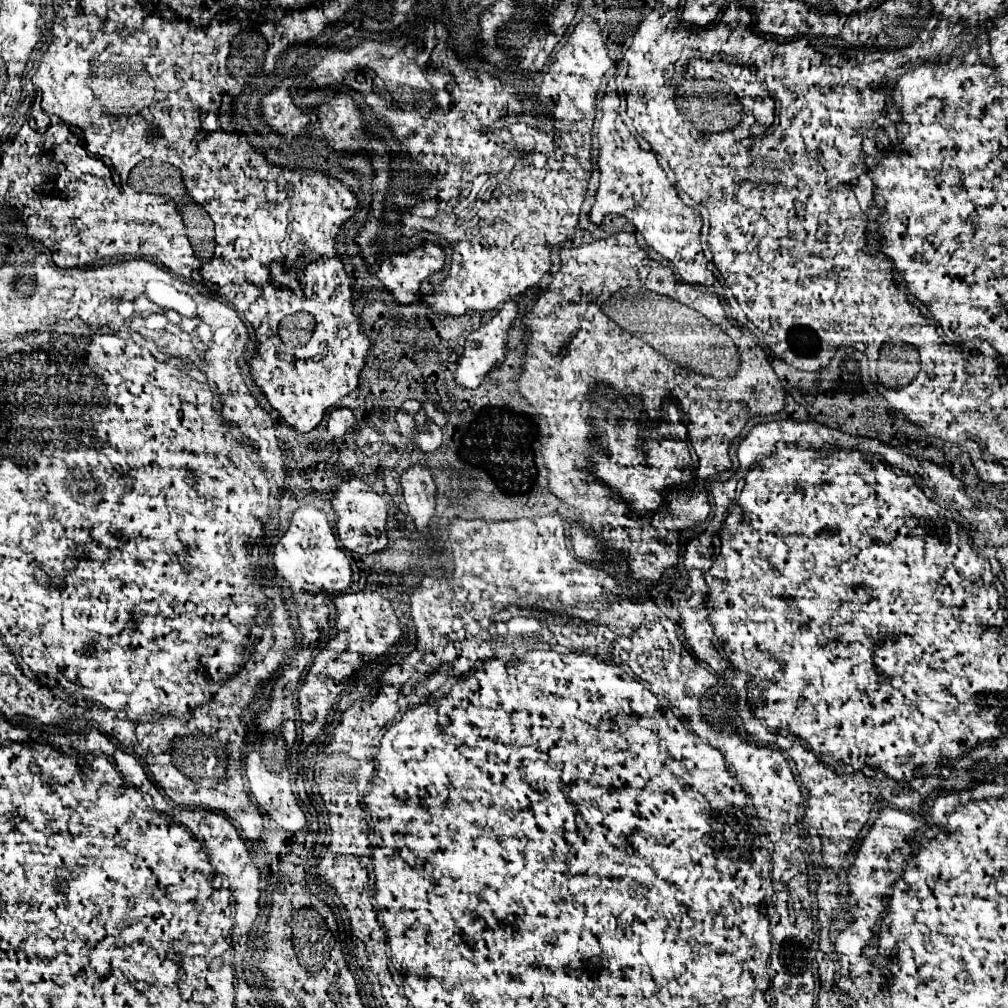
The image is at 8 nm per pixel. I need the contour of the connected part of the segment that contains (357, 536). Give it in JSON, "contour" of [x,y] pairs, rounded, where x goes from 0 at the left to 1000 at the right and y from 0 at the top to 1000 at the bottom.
{"contour":[[[340,477],[334,483],[334,493],[330,495],[330,505],[334,509],[334,529],[342,545],[352,549],[378,547],[384,541],[384,507],[386,499],[380,491],[372,489],[362,477]]]}

